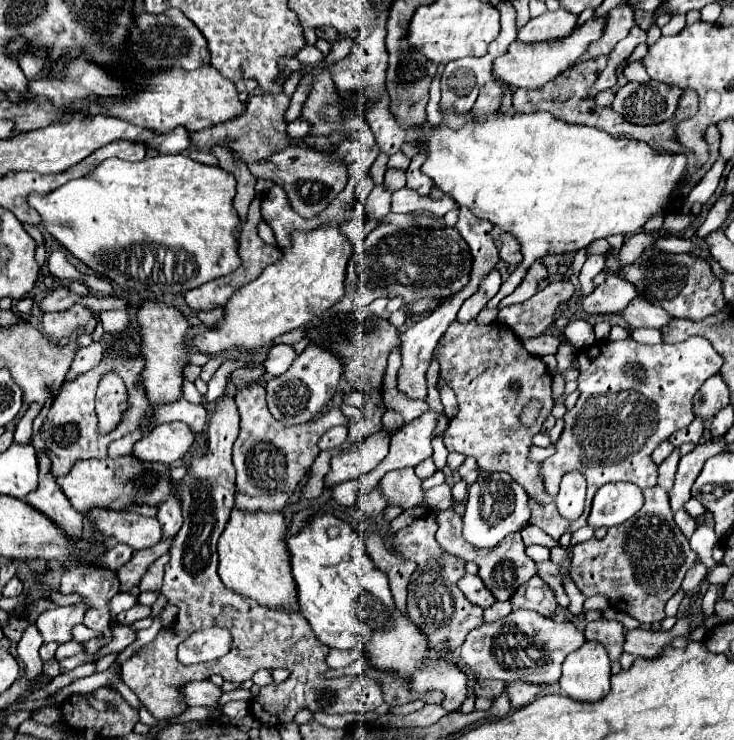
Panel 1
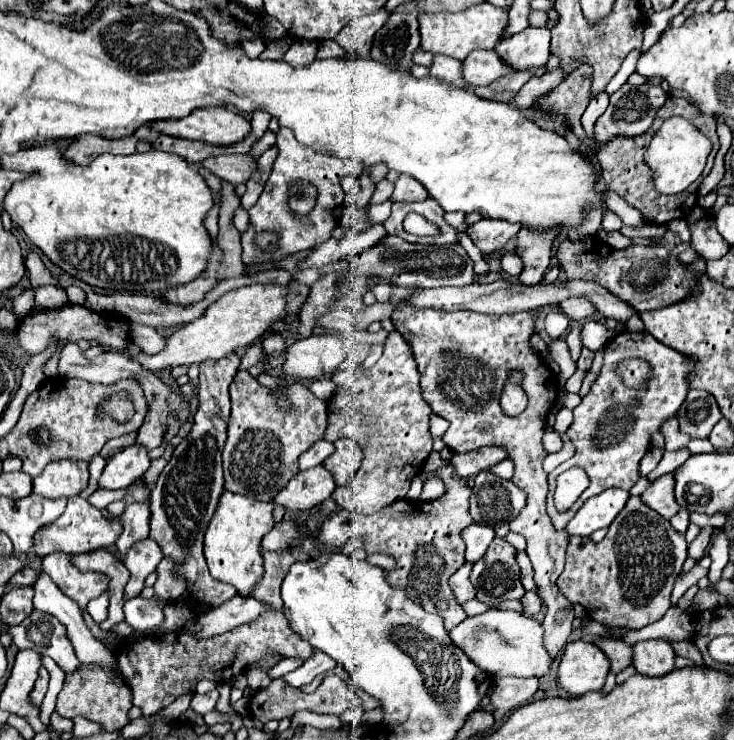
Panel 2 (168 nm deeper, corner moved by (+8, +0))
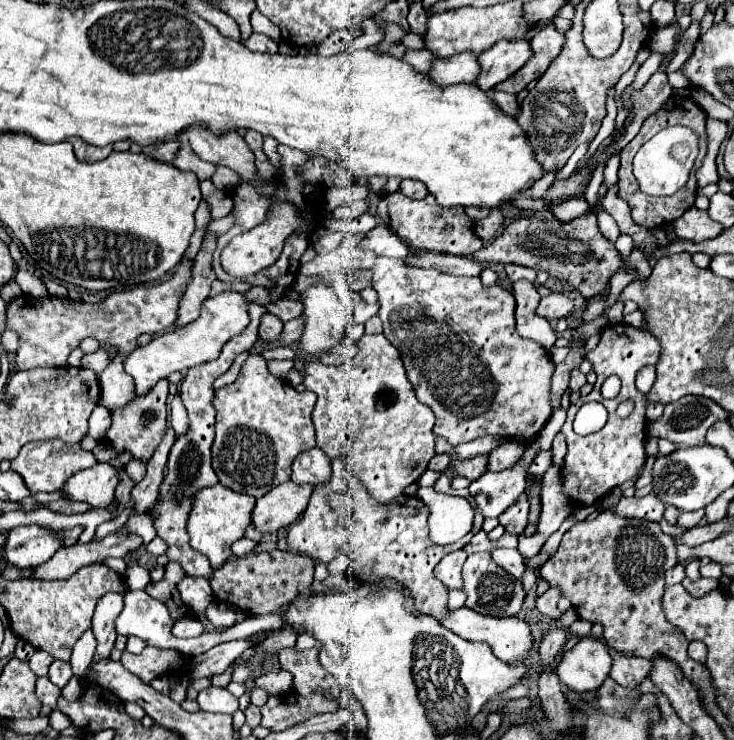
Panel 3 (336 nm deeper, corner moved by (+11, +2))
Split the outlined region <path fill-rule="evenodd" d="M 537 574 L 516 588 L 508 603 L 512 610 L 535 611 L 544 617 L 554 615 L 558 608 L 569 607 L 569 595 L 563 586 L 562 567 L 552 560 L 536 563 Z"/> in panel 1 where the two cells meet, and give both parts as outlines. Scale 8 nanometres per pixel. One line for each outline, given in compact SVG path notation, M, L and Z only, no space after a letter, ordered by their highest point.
M552 560L542 561L536 564L538 566L536 575L539 575L544 583L547 583L547 585L550 585L551 589L553 589L559 608L569 607L569 595L565 593L563 586L564 575L561 572L562 567Z
M536 574L516 588L508 603L512 610L535 611L544 617L554 615L559 608L553 589Z

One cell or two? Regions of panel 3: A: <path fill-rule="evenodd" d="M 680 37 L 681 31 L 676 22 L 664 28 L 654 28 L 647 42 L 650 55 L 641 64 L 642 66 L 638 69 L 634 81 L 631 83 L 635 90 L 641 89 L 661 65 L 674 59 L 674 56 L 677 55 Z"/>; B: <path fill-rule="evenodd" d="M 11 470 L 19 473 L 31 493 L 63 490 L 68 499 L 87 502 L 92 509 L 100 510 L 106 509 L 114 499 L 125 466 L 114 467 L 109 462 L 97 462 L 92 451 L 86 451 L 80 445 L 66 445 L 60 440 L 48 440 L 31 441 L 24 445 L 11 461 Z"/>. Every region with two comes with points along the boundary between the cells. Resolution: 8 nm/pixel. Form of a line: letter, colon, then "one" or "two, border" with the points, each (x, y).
A: two, border (679, 30), (674, 36), (672, 50), (659, 52), (648, 48)
B: two, border (97, 462), (87, 468), (74, 472), (64, 482), (61, 487), (62, 489)

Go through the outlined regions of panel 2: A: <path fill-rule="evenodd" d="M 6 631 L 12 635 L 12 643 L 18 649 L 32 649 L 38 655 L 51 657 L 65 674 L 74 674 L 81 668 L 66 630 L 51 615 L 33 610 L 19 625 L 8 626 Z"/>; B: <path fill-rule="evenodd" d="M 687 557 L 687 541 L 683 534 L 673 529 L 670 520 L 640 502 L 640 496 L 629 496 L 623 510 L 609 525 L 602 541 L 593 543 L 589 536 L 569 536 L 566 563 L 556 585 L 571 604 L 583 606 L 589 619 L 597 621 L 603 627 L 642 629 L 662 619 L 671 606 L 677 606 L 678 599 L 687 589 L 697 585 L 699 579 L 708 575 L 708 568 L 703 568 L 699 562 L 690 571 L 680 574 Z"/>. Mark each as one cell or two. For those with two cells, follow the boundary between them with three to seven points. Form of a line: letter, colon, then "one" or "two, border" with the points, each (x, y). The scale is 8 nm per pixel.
A: one
B: two, border (679, 573), (675, 577), (669, 596), (672, 605)

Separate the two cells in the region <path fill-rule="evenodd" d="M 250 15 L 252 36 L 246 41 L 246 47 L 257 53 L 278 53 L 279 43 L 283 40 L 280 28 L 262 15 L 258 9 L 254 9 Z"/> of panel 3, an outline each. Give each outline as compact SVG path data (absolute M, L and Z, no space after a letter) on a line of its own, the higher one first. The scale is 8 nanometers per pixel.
M254 9L250 15L250 26L252 27L252 32L266 35L278 44L283 40L280 28L276 27L268 17L262 15L258 9Z
M252 32L252 36L246 41L246 47L252 52L257 53L271 53L279 52L279 44L270 37L260 33Z

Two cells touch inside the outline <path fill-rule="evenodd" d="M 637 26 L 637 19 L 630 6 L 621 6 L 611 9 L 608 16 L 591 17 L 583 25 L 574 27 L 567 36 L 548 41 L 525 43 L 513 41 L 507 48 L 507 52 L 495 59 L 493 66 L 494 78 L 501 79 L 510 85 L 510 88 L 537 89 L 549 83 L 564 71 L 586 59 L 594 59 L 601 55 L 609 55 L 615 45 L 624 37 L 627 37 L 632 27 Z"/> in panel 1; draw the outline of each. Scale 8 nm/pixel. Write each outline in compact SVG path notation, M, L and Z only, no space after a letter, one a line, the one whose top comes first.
M628 5L611 9L608 12L608 17L609 22L606 25L606 31L603 32L602 38L591 43L589 48L587 48L586 54L583 54L577 63L581 63L586 59L594 59L594 57L601 55L608 56L609 52L615 48L615 45L624 37L627 37L631 28L637 26L637 19Z
M608 16L591 17L583 25L574 27L567 36L548 41L525 43L523 41L513 41L507 48L507 52L495 59L493 66L494 78L501 79L510 85L510 88L537 89L549 83L564 71L571 70L577 64L578 59L586 54L587 48L594 41L602 38L609 22Z

